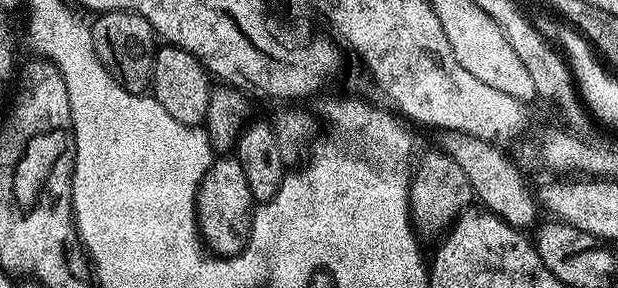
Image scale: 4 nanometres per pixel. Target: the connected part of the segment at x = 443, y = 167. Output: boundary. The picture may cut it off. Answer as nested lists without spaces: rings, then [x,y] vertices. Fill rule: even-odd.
[[[440,148],[421,156],[416,166],[416,175],[411,175],[408,187],[410,218],[421,235],[439,235],[445,228],[451,227],[456,215],[471,207],[473,202],[472,185],[466,172],[462,172],[462,164],[455,162]]]

